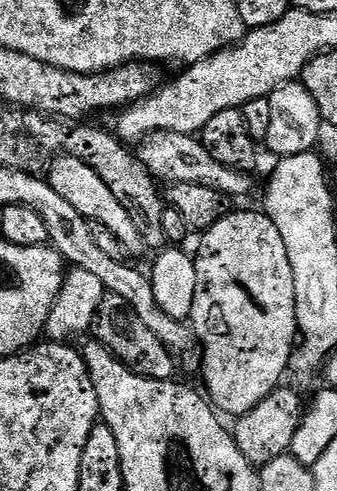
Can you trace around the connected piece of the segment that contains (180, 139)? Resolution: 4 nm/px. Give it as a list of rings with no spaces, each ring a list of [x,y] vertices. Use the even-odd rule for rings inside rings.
[[[158,131],[139,140],[137,154],[147,172],[163,185],[173,183],[205,185],[209,189],[217,189],[228,197],[247,195],[251,191],[252,176],[248,172],[229,169],[229,165],[221,165],[221,161],[216,161],[209,154],[209,149],[205,149],[202,138],[193,135]]]

